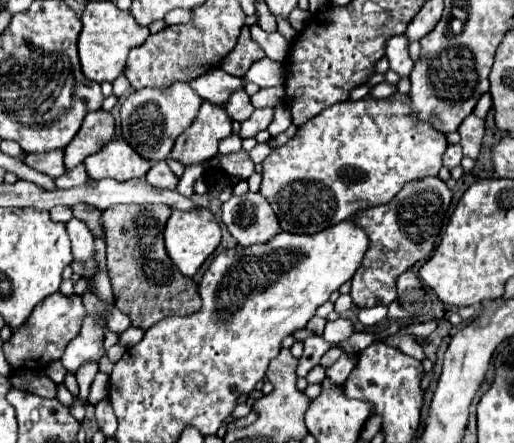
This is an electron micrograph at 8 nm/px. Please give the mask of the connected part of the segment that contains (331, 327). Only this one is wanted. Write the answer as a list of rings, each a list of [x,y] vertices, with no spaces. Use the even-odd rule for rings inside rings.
[[[339,318],[334,322],[327,322],[322,337],[327,342],[337,344],[355,333],[353,323],[348,319]]]

